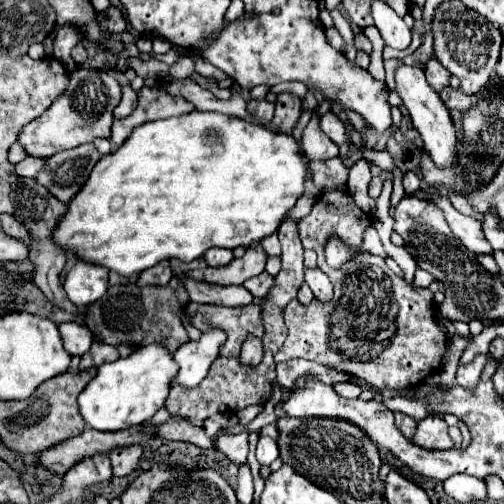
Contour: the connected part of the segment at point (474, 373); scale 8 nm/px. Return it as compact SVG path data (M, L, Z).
M476 356L472 364L468 366L458 366L458 372L456 372L456 380L462 388L466 390L474 390L480 382L480 372L486 364L486 356Z

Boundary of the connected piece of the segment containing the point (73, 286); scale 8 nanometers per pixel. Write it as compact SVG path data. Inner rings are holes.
M78 262L68 272L64 290L76 306L88 306L88 302L96 302L106 294L108 270L102 266L90 266L86 262Z

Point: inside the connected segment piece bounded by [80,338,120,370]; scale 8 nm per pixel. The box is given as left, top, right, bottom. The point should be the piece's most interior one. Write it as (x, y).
(98, 354)

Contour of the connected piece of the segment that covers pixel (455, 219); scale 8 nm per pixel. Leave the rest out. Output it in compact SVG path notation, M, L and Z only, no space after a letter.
M418 190L415 195L421 199L430 199L436 206L438 206L443 214L444 218L446 218L446 222L448 222L448 226L450 226L450 230L454 232L454 236L468 248L468 250L472 250L474 254L490 254L492 252L492 248L490 248L490 244L488 244L488 240L484 238L484 234L482 234L482 230L480 230L480 226L482 226L482 222L480 220L476 220L476 218L472 218L472 216L464 216L464 214L460 214L454 206L452 206L450 200L446 196L438 196L435 198L431 198L427 196L426 193Z

